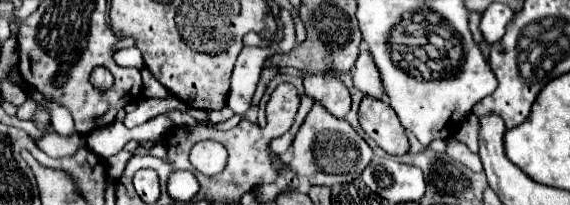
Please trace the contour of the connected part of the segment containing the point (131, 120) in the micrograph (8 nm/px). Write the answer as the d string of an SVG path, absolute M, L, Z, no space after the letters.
M142 97L140 101L138 101L138 107L136 107L136 111L132 111L132 113L126 113L126 117L124 117L124 125L128 127L128 129L132 129L132 127L138 127L138 125L142 125L142 123L146 123L148 119L152 119L152 117L156 117L156 115L160 115L160 113L166 113L166 111L188 111L188 105L186 103L182 103L182 101L178 101L176 97L166 97L166 99L152 99L152 97Z

